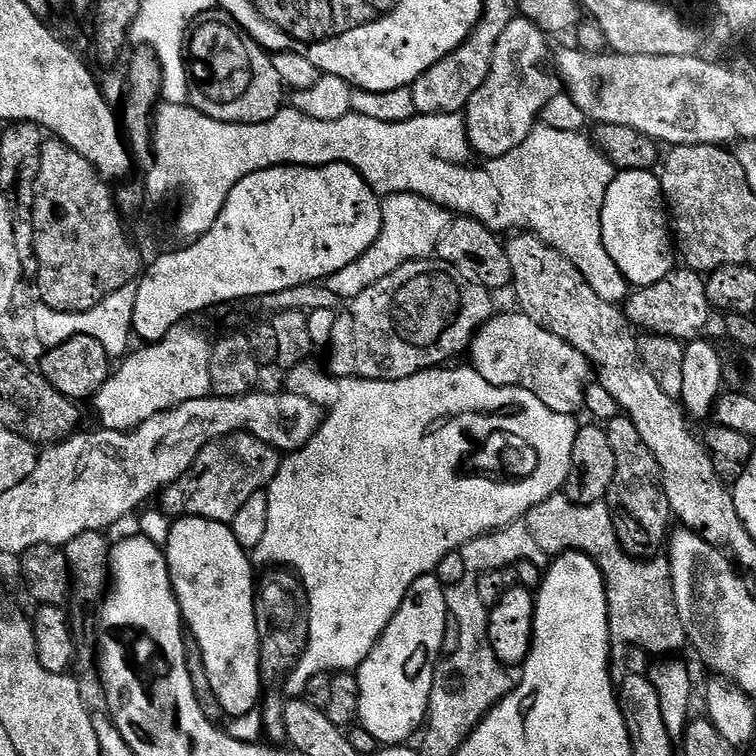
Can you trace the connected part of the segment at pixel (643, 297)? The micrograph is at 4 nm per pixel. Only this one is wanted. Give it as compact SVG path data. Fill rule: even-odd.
M677 267L662 282L654 286L637 288L627 297L622 311L627 323L653 336L669 336L681 342L691 342L701 335L708 324L708 286L701 273L691 268ZM628 304L628 305L627 305ZM640 327L640 328L639 328Z

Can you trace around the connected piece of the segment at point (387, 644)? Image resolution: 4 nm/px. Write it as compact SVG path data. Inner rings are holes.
M429 574L427 576L419 576L413 584L408 588L407 594L404 596L404 601L402 602L400 609L396 611L396 616L388 624L388 628L385 629L382 635L380 635L380 640L372 648L371 654L363 660L360 664L358 671L355 673L356 681L360 687L360 714L358 717L359 727L364 728L368 731L376 743L380 746L391 746L394 744L403 744L405 742L411 741L411 736L417 735L418 729L425 723L428 706L432 703L432 686L433 686L433 669L434 661L432 662L432 656L439 657L441 655L442 649L445 647L446 637L450 632L450 619L448 615L448 608L446 602L446 592L445 586L441 584L438 576L436 574Z

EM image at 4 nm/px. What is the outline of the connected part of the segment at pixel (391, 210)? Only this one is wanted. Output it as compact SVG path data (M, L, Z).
M411 192L389 193L382 201L383 226L379 237L372 243L365 254L360 255L350 265L344 266L335 274L328 276L324 287L334 296L349 300L361 294L375 282L388 277L395 269L412 260L422 260L431 257L436 250L442 234L452 221L447 209L431 203L428 199Z

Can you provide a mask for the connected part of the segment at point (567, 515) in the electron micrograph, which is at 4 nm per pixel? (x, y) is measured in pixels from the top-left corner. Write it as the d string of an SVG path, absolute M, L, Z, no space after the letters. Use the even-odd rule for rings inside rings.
M557 494L538 502L529 510L526 523L538 544L545 548L558 548L561 552L585 552L594 563L600 567L604 575L604 584L608 588L608 629L617 641L634 642L642 650L646 650L653 657L664 658L669 654L676 654L680 647L685 647L686 637L684 627L678 618L678 606L674 598L672 585L672 565L667 559L637 558L629 556L620 543L620 532L612 521L612 512L607 503L575 504L568 500L567 495Z

